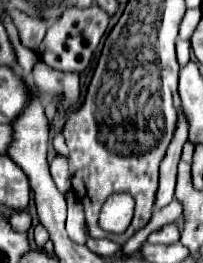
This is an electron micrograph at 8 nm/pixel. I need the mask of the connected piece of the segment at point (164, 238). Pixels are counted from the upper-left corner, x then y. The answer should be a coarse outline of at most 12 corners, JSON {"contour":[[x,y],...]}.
{"contour":[[178,224],[162,226],[148,236],[150,244],[174,244]]}

